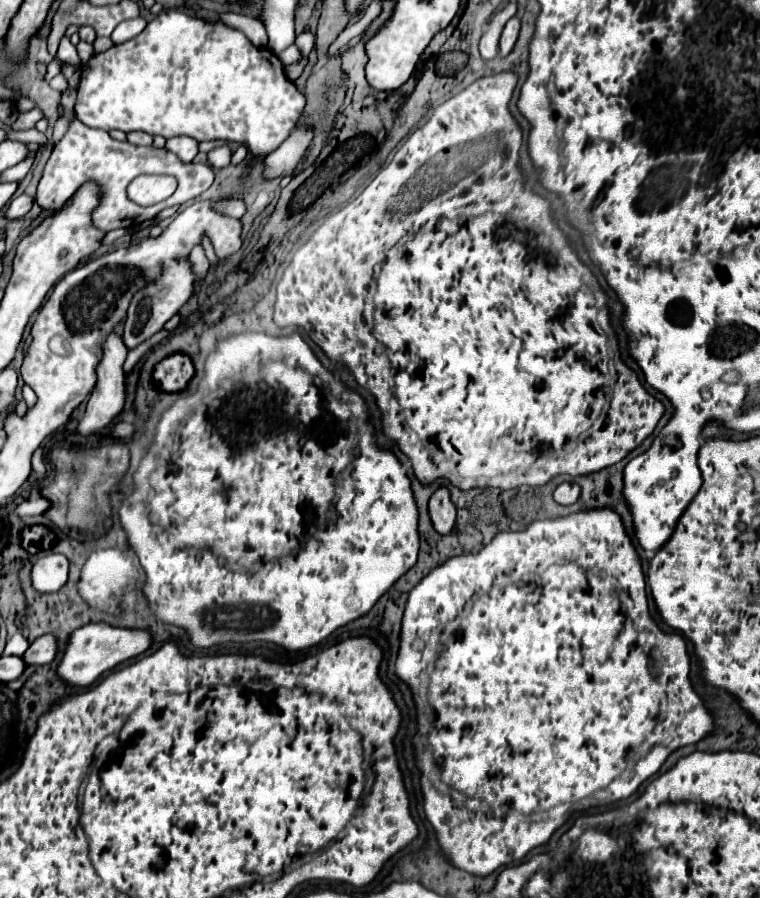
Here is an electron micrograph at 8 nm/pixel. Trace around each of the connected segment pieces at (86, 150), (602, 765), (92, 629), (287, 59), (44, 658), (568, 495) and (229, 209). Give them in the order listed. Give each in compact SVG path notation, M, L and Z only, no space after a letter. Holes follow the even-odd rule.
M72 120L68 132L60 142L54 144L52 154L46 162L42 180L38 184L38 194L36 202L40 208L46 208L50 212L56 212L68 200L72 194L84 184L84 180L94 180L96 184L102 186L102 200L98 210L94 212L94 222L102 230L114 230L114 228L134 228L140 226L146 220L152 220L156 214L160 214L166 208L172 206L182 206L188 200L198 198L204 190L210 188L214 180L214 172L208 164L196 164L196 162L182 162L174 152L166 148L154 148L154 146L134 146L130 142L118 142L108 136L106 130L92 130L80 120ZM140 174L170 174L178 180L176 192L154 204L154 206L138 206L132 204L132 200L126 196L126 186Z
M608 508L580 512L580 514L572 514L572 516L556 518L556 520L538 520L538 522L530 524L524 532L500 532L492 540L492 544L484 546L478 554L456 556L456 558L446 560L444 566L434 568L410 592L408 602L406 602L404 620L402 620L402 642L400 642L396 672L415 695L416 685L421 684L420 676L422 676L422 670L430 664L428 658L436 658L434 660L434 672L430 676L428 702L438 712L438 726L428 736L428 746L434 750L434 760L438 762L438 766L442 770L444 782L450 788L454 788L454 790L458 790L464 796L474 800L474 802L462 802L462 800L456 798L456 792L450 792L450 794L438 794L440 798L436 802L430 802L430 810L434 810L434 812L428 812L428 816L436 816L436 818L428 818L428 820L434 826L434 830L438 834L438 842L440 842L440 846L442 846L442 850L448 856L452 866L462 868L462 870L466 870L470 874L486 876L486 874L492 874L496 868L500 868L504 864L510 864L514 860L522 860L530 852L530 848L548 842L552 832L566 822L570 812L582 808L582 802L586 802L584 800L586 796L594 794L596 790L610 790L610 794L602 794L600 792L594 798L598 802L600 800L608 802L612 798L614 800L628 798L630 794L634 794L638 790L638 786L646 778L656 774L656 770L662 766L662 762L668 758L668 754L672 750L676 750L678 746L694 744L694 742L702 740L706 734L712 732L712 728L714 728L712 716L704 708L700 696L694 692L694 688L690 684L690 678L688 678L688 672L690 672L690 664L688 662L690 660L688 660L684 638L680 634L662 634L662 638L656 640L656 656L652 652L646 652L646 648L640 646L640 636L636 632L636 626L634 626L634 622L630 620L630 616L626 612L630 606L648 606L646 590L644 590L644 574L642 574L642 566L640 566L638 554L636 554L628 534L624 532L620 516L616 512L612 512L612 510L608 510ZM478 590L486 590L486 596L482 596L474 604L474 608L472 608L472 612L468 616L468 622L466 622L466 630L464 630L466 634L462 634L462 638L458 642L448 642L442 648L442 632L444 632L444 628L466 608L466 604L470 602L470 598ZM630 760L632 760L632 776L628 776L628 768L626 768ZM488 796L496 798L496 800L492 800L492 802L496 802L494 804L498 808L496 812L490 812L488 806L482 804L484 798L488 798Z
M92 622L86 624L82 628L78 628L72 636L70 636L70 644L64 652L64 658L58 666L58 674L62 680L66 680L68 684L76 684L76 686L90 686L94 684L104 672L116 668L118 664L122 664L124 660L136 658L142 652L146 652L152 646L154 638L150 634L150 630L140 630L140 628L118 628L106 622Z
M292 44L292 46L288 46L288 48L280 54L280 60L282 60L284 64L294 64L294 62L300 62L300 60L302 60L302 52L298 50L298 46L296 46L296 44Z
M44 634L36 638L24 652L26 664L50 664L58 654L58 638L54 634Z
M564 482L564 484L560 484L560 486L554 490L554 500L556 500L558 504L562 504L562 506L570 506L570 504L574 504L578 498L580 498L580 486L578 486L578 484L568 484L568 482Z
M226 200L220 204L220 210L234 218L242 218L246 214L246 204L242 200Z

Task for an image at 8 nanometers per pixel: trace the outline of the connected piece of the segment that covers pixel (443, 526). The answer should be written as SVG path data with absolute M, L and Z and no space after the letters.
M438 488L430 498L430 518L438 534L448 536L456 528L456 506L446 488Z

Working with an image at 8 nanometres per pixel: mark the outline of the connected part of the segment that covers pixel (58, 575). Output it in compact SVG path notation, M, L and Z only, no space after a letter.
M48 554L32 568L32 586L38 592L58 592L68 580L70 562L62 554Z

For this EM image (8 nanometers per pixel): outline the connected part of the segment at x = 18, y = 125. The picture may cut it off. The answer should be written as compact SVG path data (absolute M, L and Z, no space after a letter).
M34 108L30 112L20 112L18 120L12 124L12 130L28 130L28 128L34 128L36 122L42 118L42 110L40 108Z

